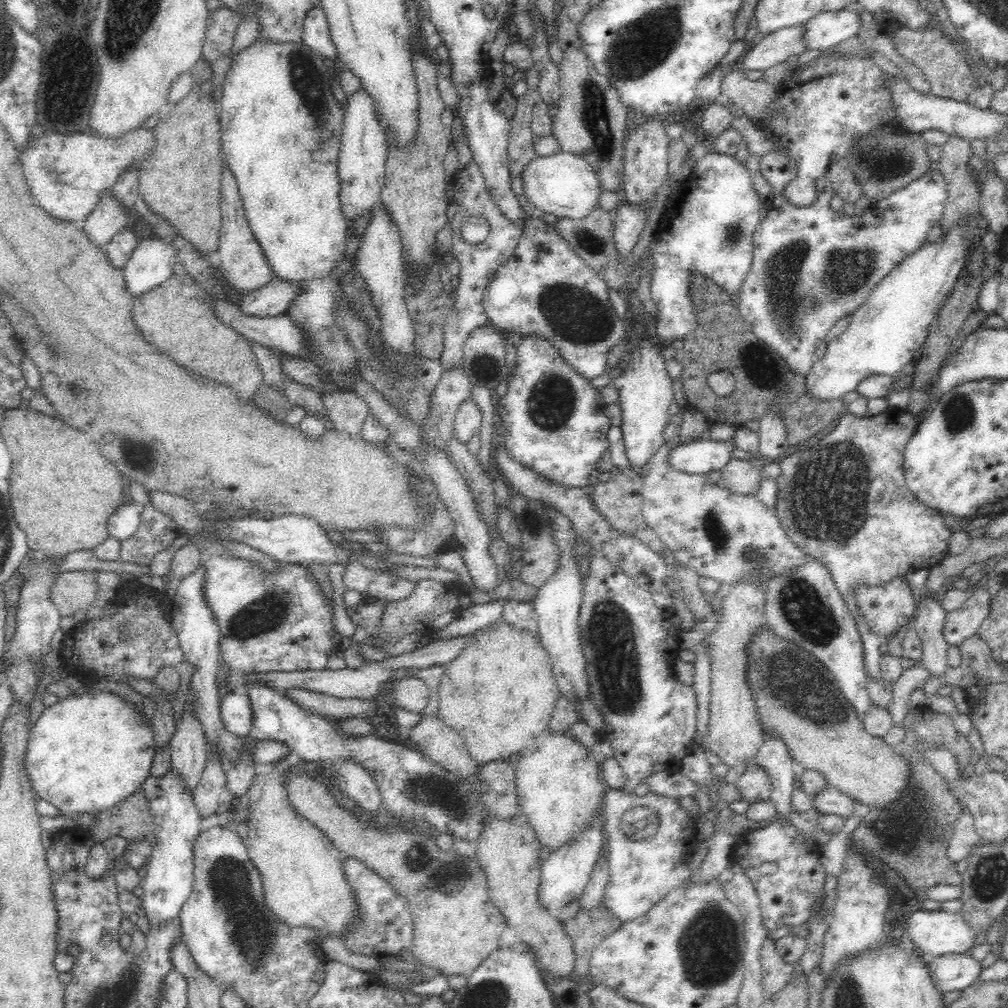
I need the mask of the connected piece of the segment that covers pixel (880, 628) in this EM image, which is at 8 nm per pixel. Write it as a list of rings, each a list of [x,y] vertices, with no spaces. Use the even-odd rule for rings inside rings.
[[[905,574],[886,582],[886,584],[880,584],[880,586],[856,584],[852,591],[854,591],[854,596],[852,596],[854,604],[860,611],[860,616],[868,621],[868,627],[870,627],[872,634],[880,635],[889,640],[900,626],[907,625],[907,628],[910,628],[910,622],[915,618],[917,593],[910,589]]]

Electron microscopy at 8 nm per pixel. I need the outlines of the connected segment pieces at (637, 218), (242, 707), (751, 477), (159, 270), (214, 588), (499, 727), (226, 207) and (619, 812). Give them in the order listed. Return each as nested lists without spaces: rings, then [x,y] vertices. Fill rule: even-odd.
[[[624,201],[618,205],[613,237],[620,257],[627,257],[632,248],[636,246],[647,218],[648,211],[646,209],[642,211],[640,207]]]
[[[246,692],[224,695],[220,700],[220,714],[223,727],[236,736],[246,736],[252,730],[252,707]]]
[[[730,459],[720,472],[721,485],[736,494],[754,495],[761,484],[761,471],[747,459]]]
[[[148,236],[142,239],[123,269],[126,291],[134,299],[154,291],[174,276],[177,261],[177,252],[170,238]]]
[[[232,555],[204,557],[202,563],[205,570],[205,602],[212,611],[220,633],[220,661],[225,662],[232,671],[249,673],[322,670],[327,666],[330,653],[340,651],[328,634],[334,629],[332,599],[322,592],[318,581],[307,570],[307,565],[279,562],[281,569],[270,573],[250,559]]]
[[[503,618],[496,620],[496,622],[492,622],[492,624],[478,628],[478,630],[474,630],[474,632],[466,637],[468,637],[468,640],[466,640],[464,650],[460,650],[460,656],[444,665],[445,671],[439,681],[437,714],[448,727],[454,729],[463,738],[466,742],[466,747],[468,747],[468,753],[470,753],[470,757],[472,757],[476,764],[484,764],[499,759],[506,759],[510,756],[516,756],[518,752],[527,748],[530,742],[536,739],[538,734],[545,731],[545,728],[548,726],[549,720],[551,719],[556,699],[561,695],[554,678],[554,673],[552,673],[552,663],[549,654],[541,645],[540,637],[535,638],[529,632],[526,632],[521,628],[506,624],[506,621]]]
[[[225,161],[222,162],[222,172],[220,172],[220,208],[222,226],[217,250],[221,256],[222,264],[215,272],[220,272],[220,277],[227,282],[227,286],[236,290],[240,296],[264,289],[264,286],[273,280],[273,271],[268,266],[260,243],[255,239],[252,229],[247,223],[243,200],[235,176],[231,174]]]
[[[609,788],[605,792],[602,814],[604,830],[608,834],[607,859],[610,871],[603,904],[624,923],[642,916],[656,902],[664,899],[668,892],[688,880],[691,875],[689,858],[694,852],[698,820],[690,817],[680,807],[678,799],[652,792],[636,796],[634,793]],[[635,807],[654,810],[660,819],[658,832],[647,840],[631,840],[621,830],[623,815]]]

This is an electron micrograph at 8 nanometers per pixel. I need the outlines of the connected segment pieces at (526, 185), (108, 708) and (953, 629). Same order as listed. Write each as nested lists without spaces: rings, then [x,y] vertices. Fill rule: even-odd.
[[[560,151],[550,156],[534,158],[522,169],[521,179],[526,198],[538,208],[538,212],[578,220],[592,212],[603,191],[592,166],[581,156],[571,152]]]
[[[82,688],[60,699],[46,707],[29,732],[25,766],[31,790],[38,799],[54,805],[62,815],[96,815],[116,807],[139,791],[141,784],[150,777],[157,750],[149,724],[134,703],[114,693]]]
[[[984,585],[972,591],[960,608],[947,613],[942,632],[949,646],[959,645],[977,634],[978,627],[988,616],[991,598]]]

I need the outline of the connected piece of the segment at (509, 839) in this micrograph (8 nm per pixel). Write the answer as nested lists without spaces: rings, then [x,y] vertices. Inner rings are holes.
[[[524,815],[513,820],[489,819],[483,824],[485,824],[483,832],[478,842],[473,845],[473,849],[476,862],[483,867],[487,876],[490,901],[504,915],[507,926],[515,930],[521,942],[532,946],[535,958],[542,970],[560,978],[572,976],[576,960],[573,942],[564,932],[563,923],[551,916],[550,912],[540,904],[538,890],[541,882],[541,862],[538,855],[541,844],[536,838],[534,829],[528,825],[528,819]]]

